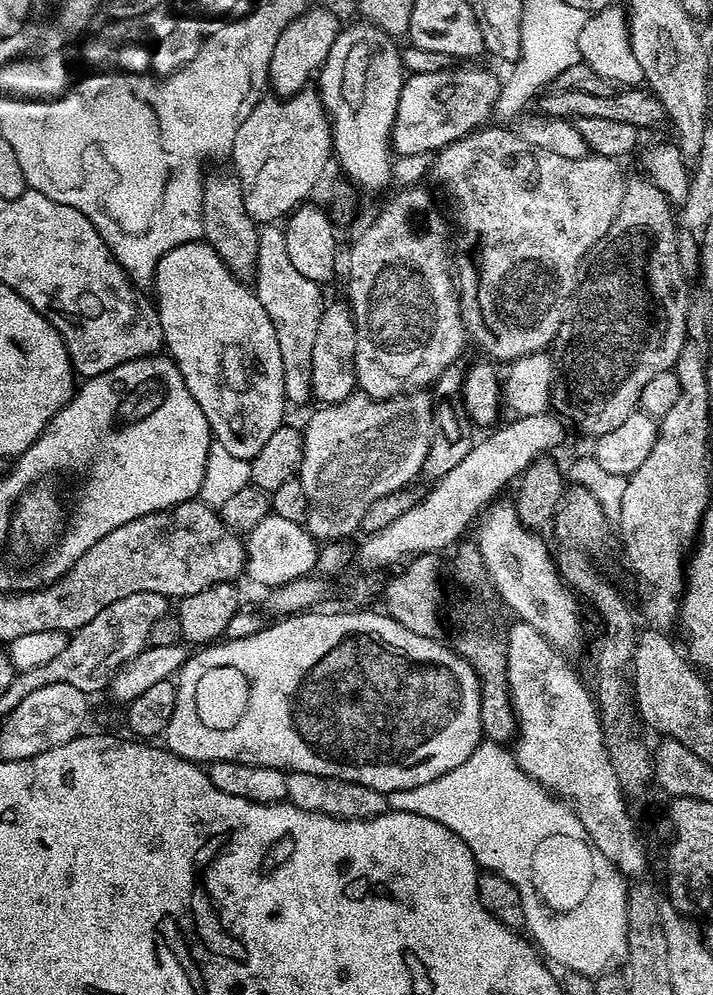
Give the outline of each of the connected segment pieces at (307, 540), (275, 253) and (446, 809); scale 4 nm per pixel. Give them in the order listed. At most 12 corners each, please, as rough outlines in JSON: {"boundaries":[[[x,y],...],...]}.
{"boundaries":[[[269,514],[246,533],[244,572],[264,590],[311,577],[307,527]],[[260,228],[254,291],[274,322],[289,405],[311,401],[326,300]],[[505,745],[389,792],[522,898],[553,965],[627,957],[626,877]]]}

